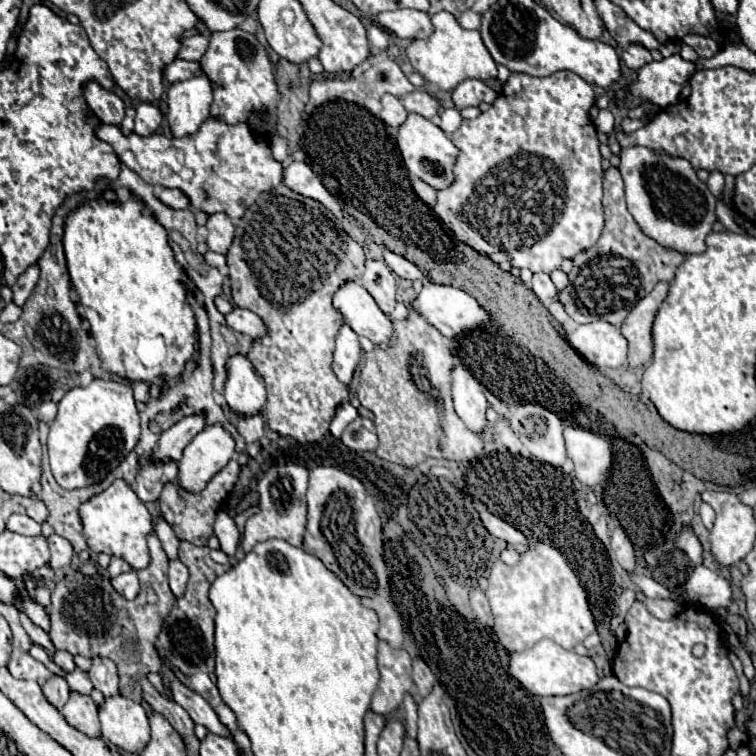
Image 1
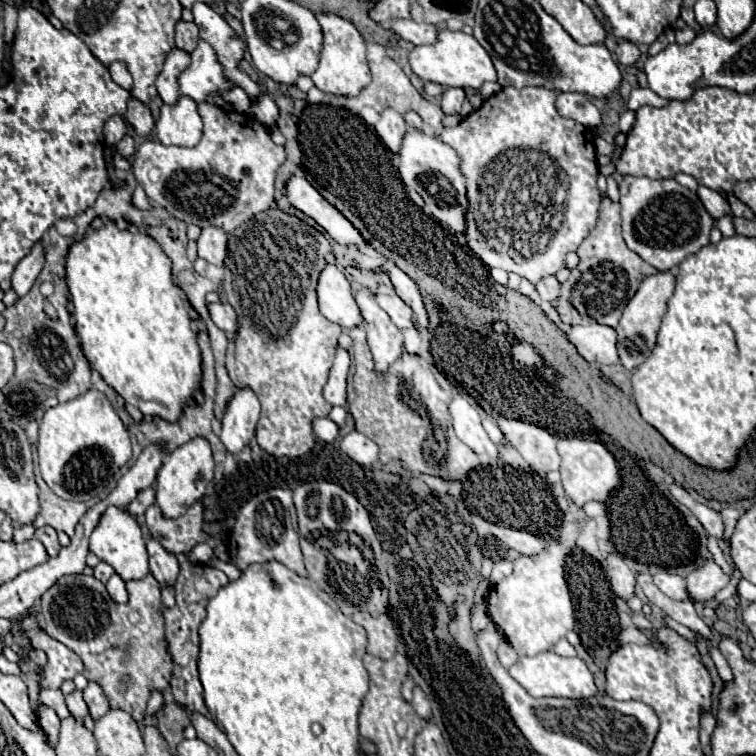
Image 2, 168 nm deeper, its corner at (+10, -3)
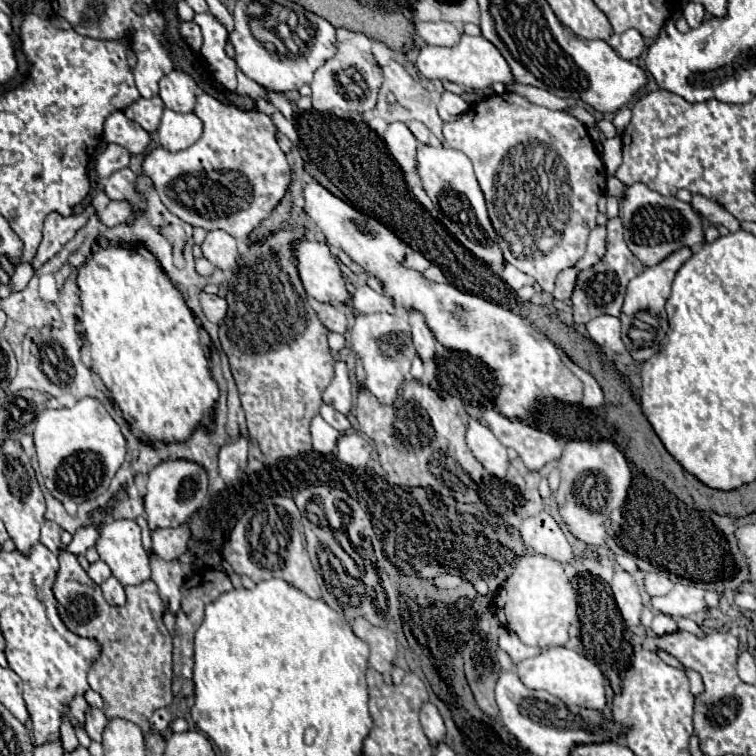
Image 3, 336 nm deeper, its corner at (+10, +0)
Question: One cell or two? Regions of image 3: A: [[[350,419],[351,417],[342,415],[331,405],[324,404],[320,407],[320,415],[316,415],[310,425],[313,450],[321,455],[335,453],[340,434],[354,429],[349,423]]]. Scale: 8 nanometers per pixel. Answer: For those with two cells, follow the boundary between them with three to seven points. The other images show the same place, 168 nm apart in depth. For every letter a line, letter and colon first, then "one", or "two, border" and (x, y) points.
A: two, border (320, 415), (330, 424), (340, 433)

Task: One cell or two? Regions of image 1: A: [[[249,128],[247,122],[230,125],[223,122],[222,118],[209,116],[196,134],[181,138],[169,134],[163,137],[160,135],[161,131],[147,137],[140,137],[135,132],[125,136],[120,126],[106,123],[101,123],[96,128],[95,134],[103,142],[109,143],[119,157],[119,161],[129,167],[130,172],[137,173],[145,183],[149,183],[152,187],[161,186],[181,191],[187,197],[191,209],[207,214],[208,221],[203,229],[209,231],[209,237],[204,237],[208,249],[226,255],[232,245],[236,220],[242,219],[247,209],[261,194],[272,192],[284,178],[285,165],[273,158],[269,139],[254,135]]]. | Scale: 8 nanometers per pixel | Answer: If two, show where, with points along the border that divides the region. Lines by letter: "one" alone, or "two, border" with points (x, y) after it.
A: two, border (208, 216), (214, 212), (224, 212), (234, 223)

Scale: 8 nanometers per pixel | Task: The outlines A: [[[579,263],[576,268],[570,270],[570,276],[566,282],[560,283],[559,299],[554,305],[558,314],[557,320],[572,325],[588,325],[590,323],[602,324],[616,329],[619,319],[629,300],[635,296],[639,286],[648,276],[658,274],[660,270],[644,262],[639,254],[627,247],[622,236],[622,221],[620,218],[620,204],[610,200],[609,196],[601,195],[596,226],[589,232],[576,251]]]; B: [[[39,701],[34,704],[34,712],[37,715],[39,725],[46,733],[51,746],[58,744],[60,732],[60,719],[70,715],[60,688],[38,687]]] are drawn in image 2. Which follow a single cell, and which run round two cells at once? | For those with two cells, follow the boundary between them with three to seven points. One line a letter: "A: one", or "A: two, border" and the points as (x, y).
A: one
B: two, border (39, 701), (49, 705), (60, 718)

